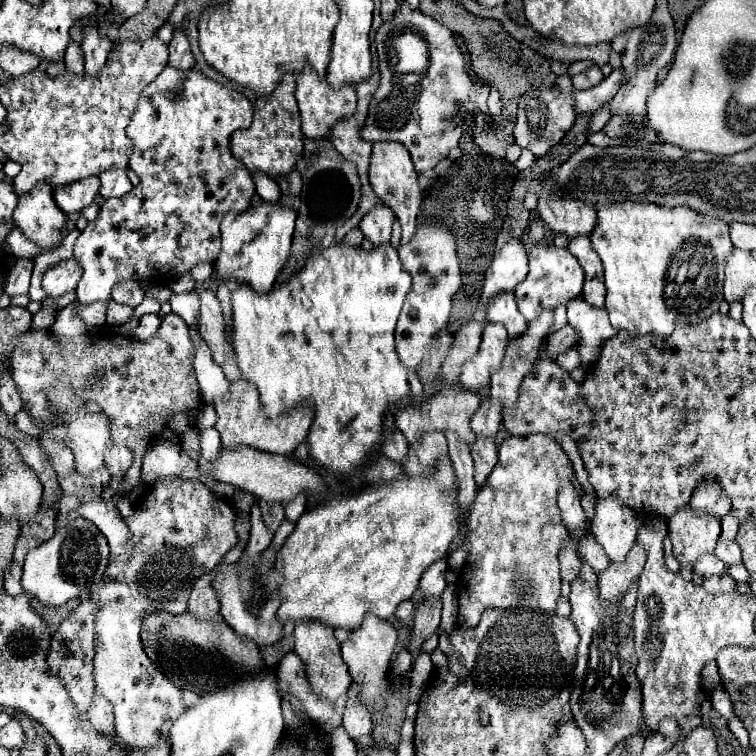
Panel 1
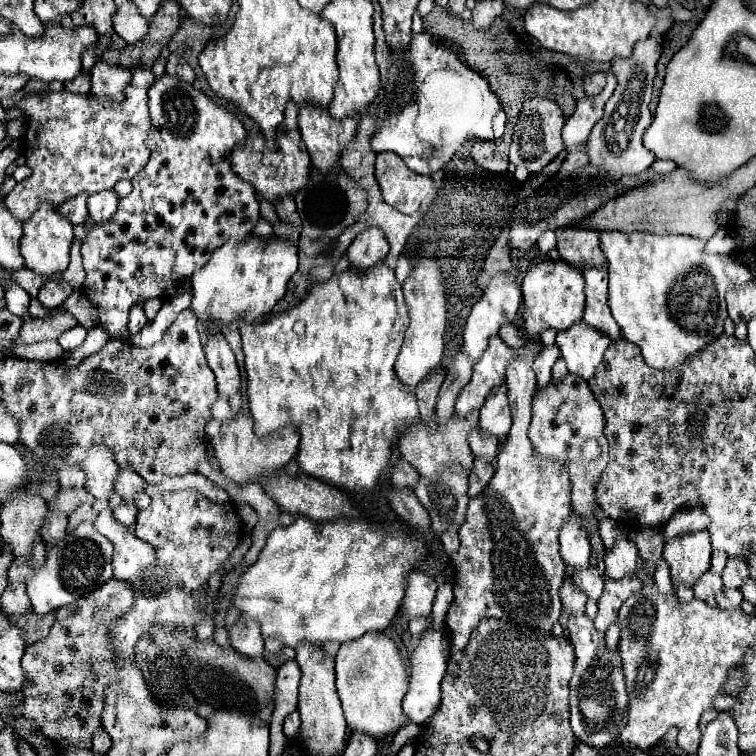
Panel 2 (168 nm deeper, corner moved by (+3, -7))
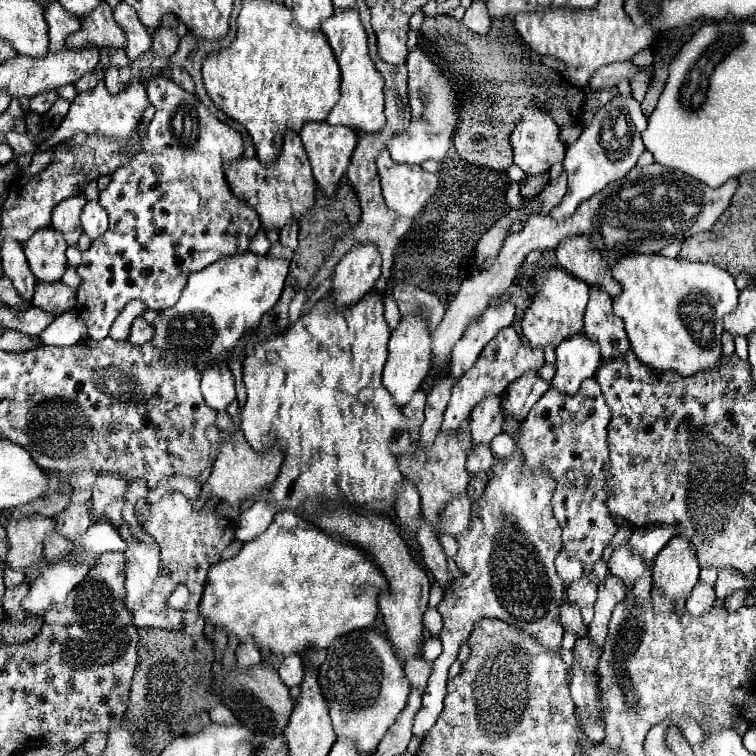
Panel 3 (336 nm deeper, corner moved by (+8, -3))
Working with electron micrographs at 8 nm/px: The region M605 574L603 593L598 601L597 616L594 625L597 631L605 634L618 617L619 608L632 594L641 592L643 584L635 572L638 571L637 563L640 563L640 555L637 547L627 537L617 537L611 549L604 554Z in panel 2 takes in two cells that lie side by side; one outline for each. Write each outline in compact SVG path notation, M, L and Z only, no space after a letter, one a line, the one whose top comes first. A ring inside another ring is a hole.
M617 537L604 555L605 574L610 580L621 580L625 575L634 574L638 571L637 563L641 562L635 543L627 537Z
M636 573L625 575L621 580L607 578L604 584L603 593L597 600L599 610L594 619L594 625L601 634L605 634L607 627L617 619L619 608L626 599L636 592L641 592L641 588L643 588L643 584L641 584Z

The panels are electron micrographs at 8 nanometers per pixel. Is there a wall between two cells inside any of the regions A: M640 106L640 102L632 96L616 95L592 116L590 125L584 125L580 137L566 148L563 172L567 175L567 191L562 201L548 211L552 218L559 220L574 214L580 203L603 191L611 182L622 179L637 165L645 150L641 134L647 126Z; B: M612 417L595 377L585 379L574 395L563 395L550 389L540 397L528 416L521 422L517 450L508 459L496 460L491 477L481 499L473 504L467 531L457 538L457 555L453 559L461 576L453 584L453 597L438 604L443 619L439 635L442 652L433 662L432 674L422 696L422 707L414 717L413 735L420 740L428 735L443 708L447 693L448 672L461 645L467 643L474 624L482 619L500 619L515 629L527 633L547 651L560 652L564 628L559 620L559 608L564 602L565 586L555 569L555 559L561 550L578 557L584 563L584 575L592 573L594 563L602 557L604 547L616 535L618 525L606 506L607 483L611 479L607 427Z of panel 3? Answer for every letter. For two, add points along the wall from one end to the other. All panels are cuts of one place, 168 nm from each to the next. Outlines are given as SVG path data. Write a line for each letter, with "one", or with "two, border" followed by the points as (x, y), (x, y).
A: one
B: two, border (518, 448), (524, 469), (545, 469), (555, 481), (551, 506), (561, 531), (561, 549)

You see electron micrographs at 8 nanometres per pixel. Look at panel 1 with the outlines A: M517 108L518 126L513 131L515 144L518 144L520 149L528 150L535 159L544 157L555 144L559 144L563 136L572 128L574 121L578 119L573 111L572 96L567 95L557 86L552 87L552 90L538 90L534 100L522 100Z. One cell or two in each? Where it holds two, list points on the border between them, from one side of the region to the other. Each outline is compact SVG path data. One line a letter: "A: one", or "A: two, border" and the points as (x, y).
A: one

